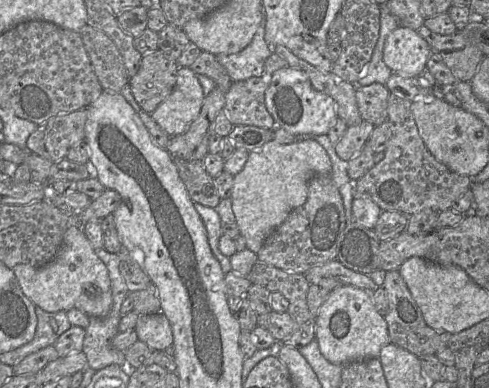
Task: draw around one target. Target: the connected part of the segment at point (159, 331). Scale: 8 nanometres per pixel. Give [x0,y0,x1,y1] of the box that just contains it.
[135,312,174,351]

